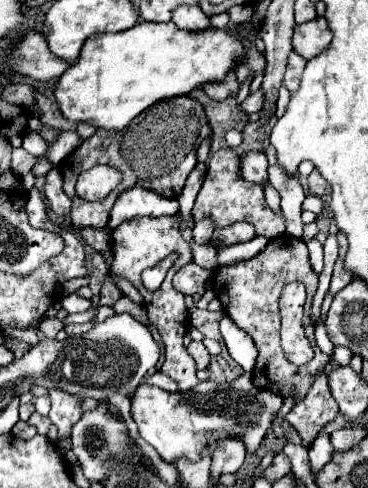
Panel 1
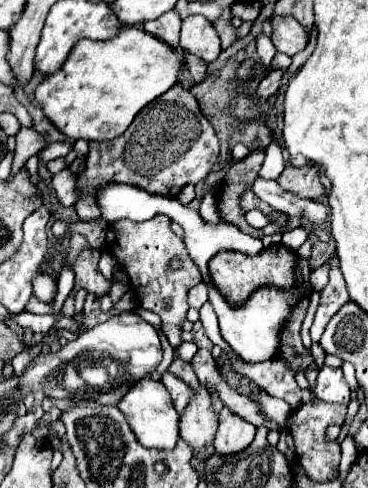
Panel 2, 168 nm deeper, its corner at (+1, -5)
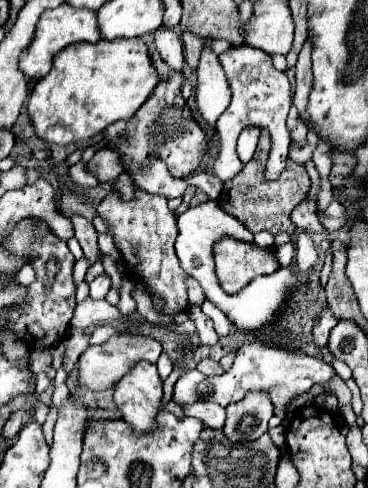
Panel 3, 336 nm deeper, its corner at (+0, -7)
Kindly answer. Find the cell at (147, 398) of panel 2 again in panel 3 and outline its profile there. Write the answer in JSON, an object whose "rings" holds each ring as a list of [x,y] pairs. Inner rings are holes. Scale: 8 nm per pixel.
{"rings":[[[138,363],[114,389],[114,403],[122,419],[136,435],[150,435],[158,429],[158,415],[164,409],[162,381],[156,365]]]}

